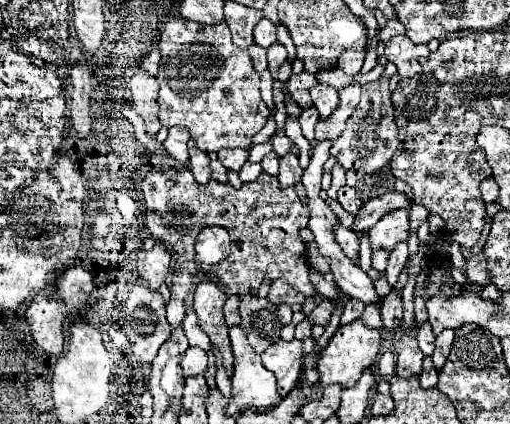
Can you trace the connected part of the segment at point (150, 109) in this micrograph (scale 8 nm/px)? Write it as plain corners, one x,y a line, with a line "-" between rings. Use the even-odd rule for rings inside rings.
139,70
139,74
131,74
131,78
127,78
127,90
131,90
131,106
135,106
135,110
139,110
139,118
147,122
147,134
157,134
161,128
157,118
157,78
145,70

